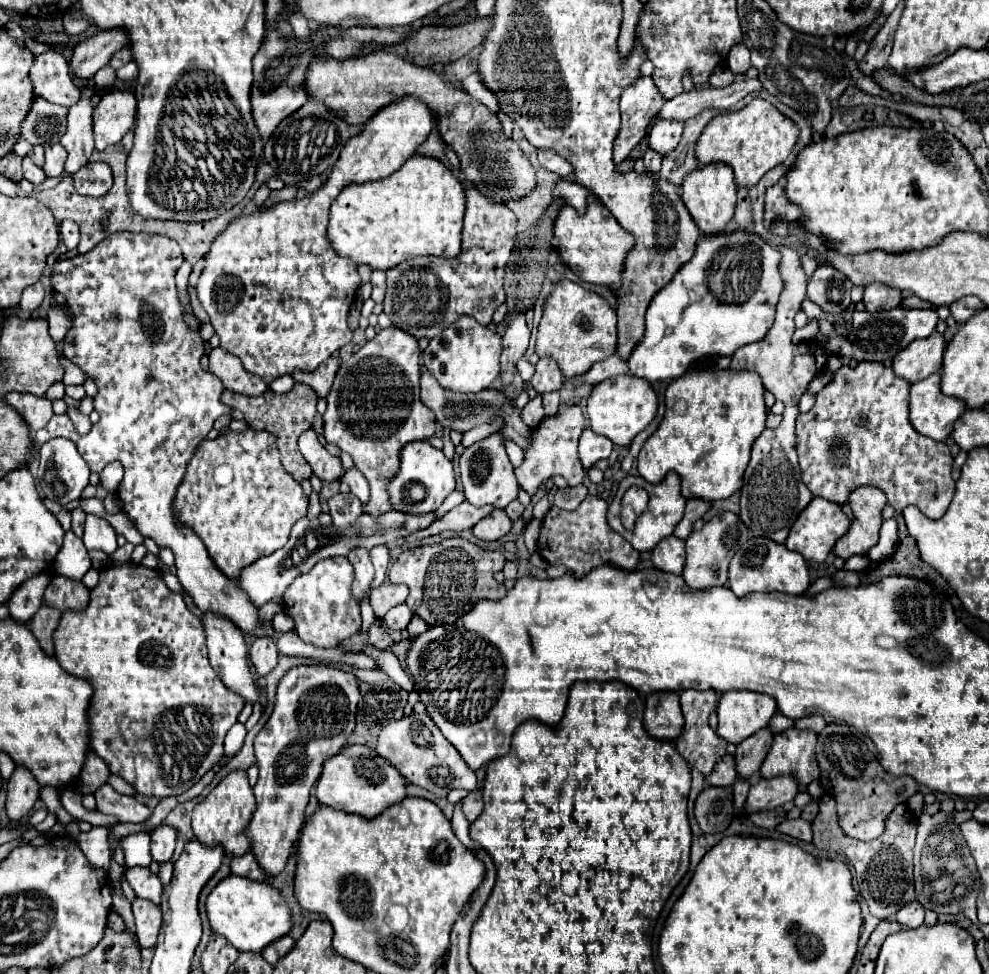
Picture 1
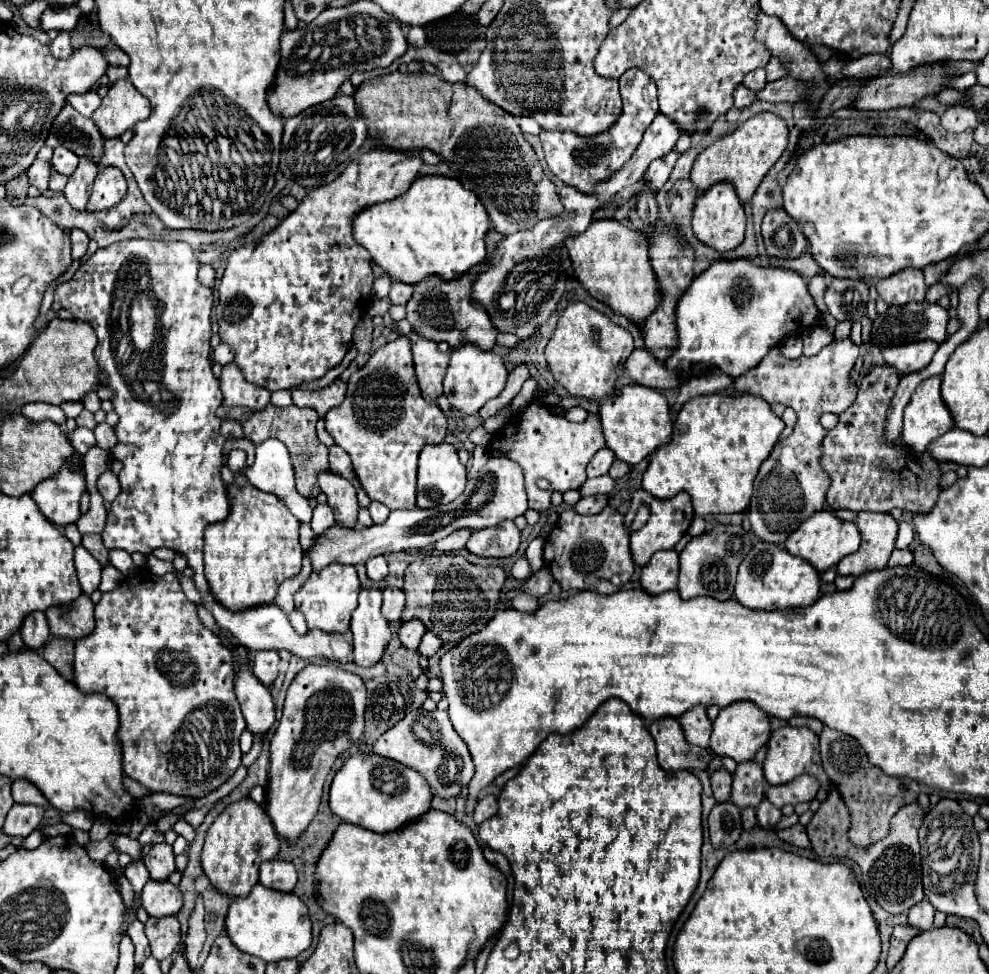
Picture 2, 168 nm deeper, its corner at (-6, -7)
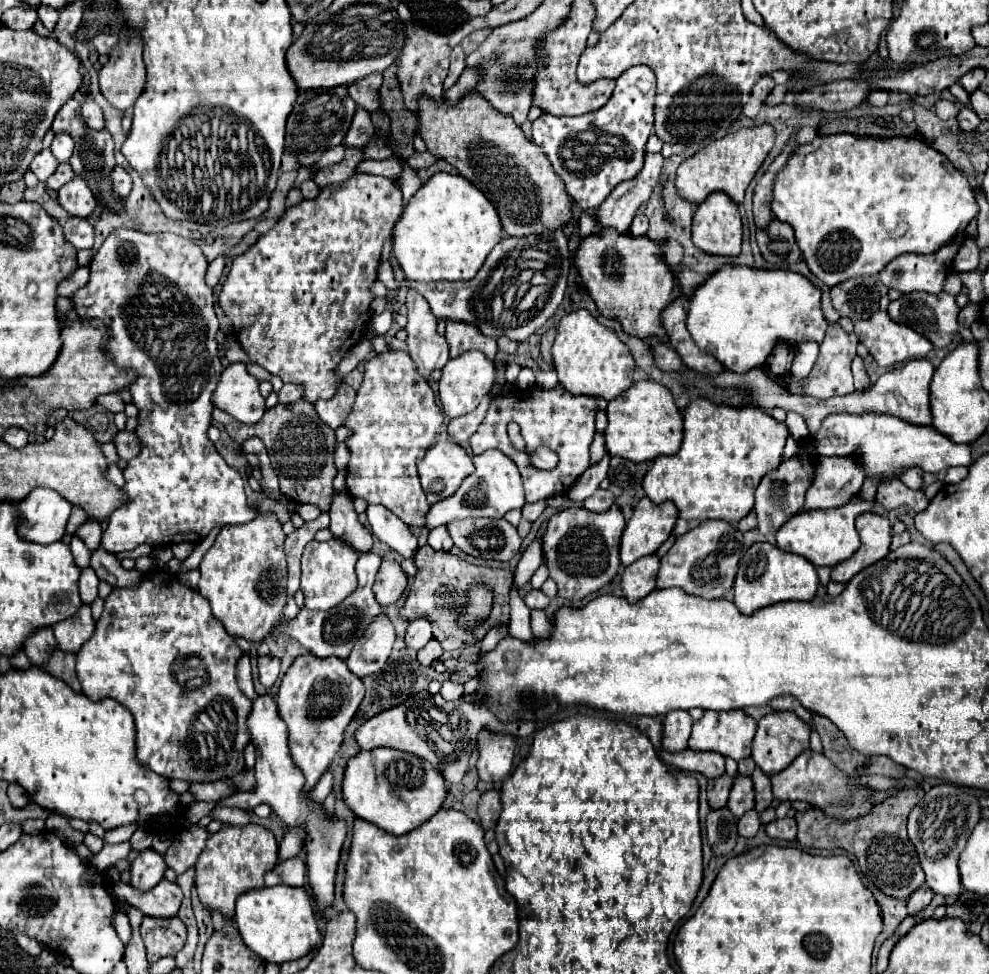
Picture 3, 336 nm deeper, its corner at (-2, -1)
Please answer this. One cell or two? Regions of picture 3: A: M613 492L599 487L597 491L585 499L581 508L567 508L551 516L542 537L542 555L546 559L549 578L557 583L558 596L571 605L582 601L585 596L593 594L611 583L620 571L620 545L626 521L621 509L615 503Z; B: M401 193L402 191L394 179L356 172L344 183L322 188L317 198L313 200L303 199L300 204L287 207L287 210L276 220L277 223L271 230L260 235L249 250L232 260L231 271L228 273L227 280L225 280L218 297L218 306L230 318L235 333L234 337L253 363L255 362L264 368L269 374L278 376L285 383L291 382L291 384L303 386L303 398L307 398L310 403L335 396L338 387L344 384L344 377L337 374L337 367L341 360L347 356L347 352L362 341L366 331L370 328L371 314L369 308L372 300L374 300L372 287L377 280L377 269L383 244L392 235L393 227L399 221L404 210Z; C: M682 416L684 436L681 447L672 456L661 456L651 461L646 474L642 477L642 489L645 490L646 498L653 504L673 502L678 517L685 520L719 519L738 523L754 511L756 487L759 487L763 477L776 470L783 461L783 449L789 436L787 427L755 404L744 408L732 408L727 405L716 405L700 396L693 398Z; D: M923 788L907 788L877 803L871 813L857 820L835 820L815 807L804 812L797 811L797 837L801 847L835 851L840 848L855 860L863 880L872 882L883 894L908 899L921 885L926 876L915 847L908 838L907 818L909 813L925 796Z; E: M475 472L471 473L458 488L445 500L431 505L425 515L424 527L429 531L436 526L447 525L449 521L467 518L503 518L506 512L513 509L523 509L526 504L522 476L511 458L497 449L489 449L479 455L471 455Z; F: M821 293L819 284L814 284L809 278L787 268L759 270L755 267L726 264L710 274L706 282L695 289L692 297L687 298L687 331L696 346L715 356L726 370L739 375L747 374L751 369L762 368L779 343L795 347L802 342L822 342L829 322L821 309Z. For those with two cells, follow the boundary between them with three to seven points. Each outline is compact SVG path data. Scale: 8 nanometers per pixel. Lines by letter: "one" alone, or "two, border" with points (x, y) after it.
A: two, border (615, 505), (611, 505), (605, 511), (600, 512), (591, 511), (583, 507)
B: one
C: one
D: one
E: one
F: one

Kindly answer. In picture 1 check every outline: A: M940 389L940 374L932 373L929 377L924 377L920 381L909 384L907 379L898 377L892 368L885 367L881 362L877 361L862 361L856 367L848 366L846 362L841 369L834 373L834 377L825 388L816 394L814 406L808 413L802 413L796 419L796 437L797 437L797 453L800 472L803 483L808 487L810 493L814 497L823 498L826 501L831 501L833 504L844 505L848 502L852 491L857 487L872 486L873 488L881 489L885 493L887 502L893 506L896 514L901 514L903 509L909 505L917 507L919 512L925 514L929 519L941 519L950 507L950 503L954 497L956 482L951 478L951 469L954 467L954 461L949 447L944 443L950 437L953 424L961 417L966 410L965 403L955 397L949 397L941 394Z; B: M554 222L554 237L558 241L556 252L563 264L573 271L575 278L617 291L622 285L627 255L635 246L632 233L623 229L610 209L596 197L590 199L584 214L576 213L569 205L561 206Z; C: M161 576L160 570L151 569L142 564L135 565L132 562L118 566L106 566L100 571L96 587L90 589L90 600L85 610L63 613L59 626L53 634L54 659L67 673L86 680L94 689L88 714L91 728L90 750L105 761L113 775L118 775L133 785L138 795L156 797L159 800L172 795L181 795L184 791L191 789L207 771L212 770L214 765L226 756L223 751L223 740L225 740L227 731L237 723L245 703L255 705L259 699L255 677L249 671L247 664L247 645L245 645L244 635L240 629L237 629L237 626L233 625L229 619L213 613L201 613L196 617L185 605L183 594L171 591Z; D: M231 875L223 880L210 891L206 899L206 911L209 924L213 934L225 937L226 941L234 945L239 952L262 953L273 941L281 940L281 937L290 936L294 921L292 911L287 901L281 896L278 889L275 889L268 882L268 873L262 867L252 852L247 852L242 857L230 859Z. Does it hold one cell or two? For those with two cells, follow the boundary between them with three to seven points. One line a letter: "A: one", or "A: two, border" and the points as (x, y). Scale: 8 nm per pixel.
A: two, border (910, 384), (908, 388), (908, 421), (921, 434), (943, 442)
B: one
C: two, border (200, 616), (210, 666), (223, 684), (245, 702)
D: two, border (231, 874), (246, 876), (253, 880), (267, 880)

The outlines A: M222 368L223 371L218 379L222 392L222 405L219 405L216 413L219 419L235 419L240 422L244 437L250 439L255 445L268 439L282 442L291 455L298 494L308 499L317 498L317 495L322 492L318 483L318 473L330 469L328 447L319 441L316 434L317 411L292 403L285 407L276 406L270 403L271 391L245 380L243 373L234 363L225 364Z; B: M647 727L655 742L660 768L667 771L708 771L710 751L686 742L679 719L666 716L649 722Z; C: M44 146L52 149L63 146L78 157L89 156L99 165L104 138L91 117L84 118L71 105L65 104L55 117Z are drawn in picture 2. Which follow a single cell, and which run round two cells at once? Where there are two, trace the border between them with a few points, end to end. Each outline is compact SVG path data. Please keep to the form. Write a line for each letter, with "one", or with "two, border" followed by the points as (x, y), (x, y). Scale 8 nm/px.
A: two, border (269, 403), (258, 410), (253, 410), (246, 406), (222, 405)
B: one
C: one

